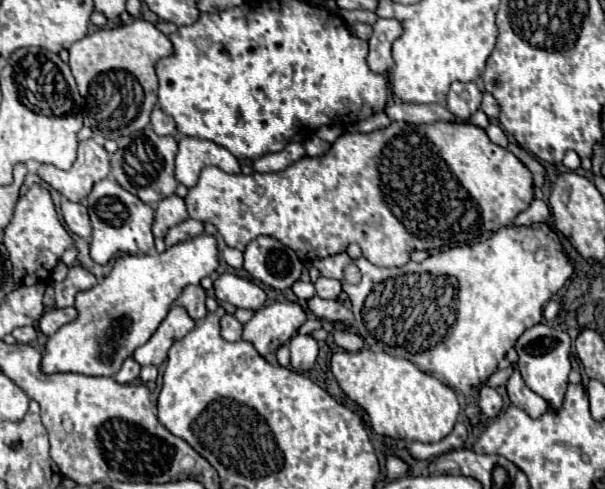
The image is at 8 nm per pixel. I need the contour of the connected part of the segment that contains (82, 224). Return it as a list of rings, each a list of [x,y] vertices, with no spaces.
[[[63,200],[61,202],[61,214],[63,214],[63,220],[67,224],[67,228],[89,240],[91,238],[91,222],[89,222],[89,214],[87,214],[87,208],[81,204],[81,202],[71,202],[71,200]]]

